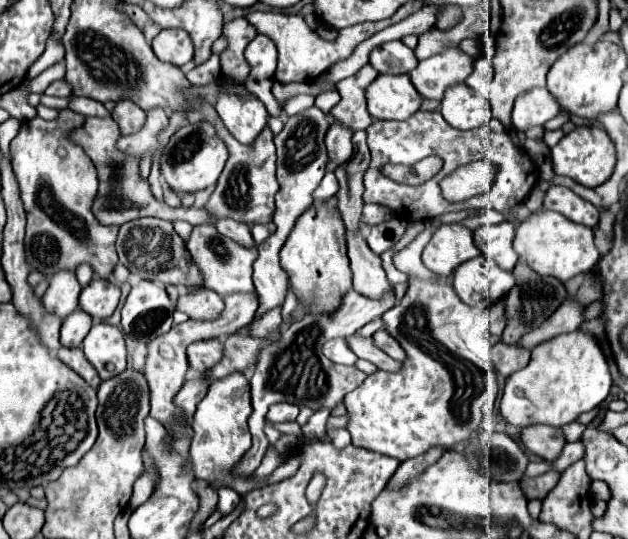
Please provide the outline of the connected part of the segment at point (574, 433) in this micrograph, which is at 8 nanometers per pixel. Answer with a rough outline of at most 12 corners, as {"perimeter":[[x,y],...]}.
{"perimeter":[[573,421],[561,427],[565,441],[579,441],[585,425]]}

